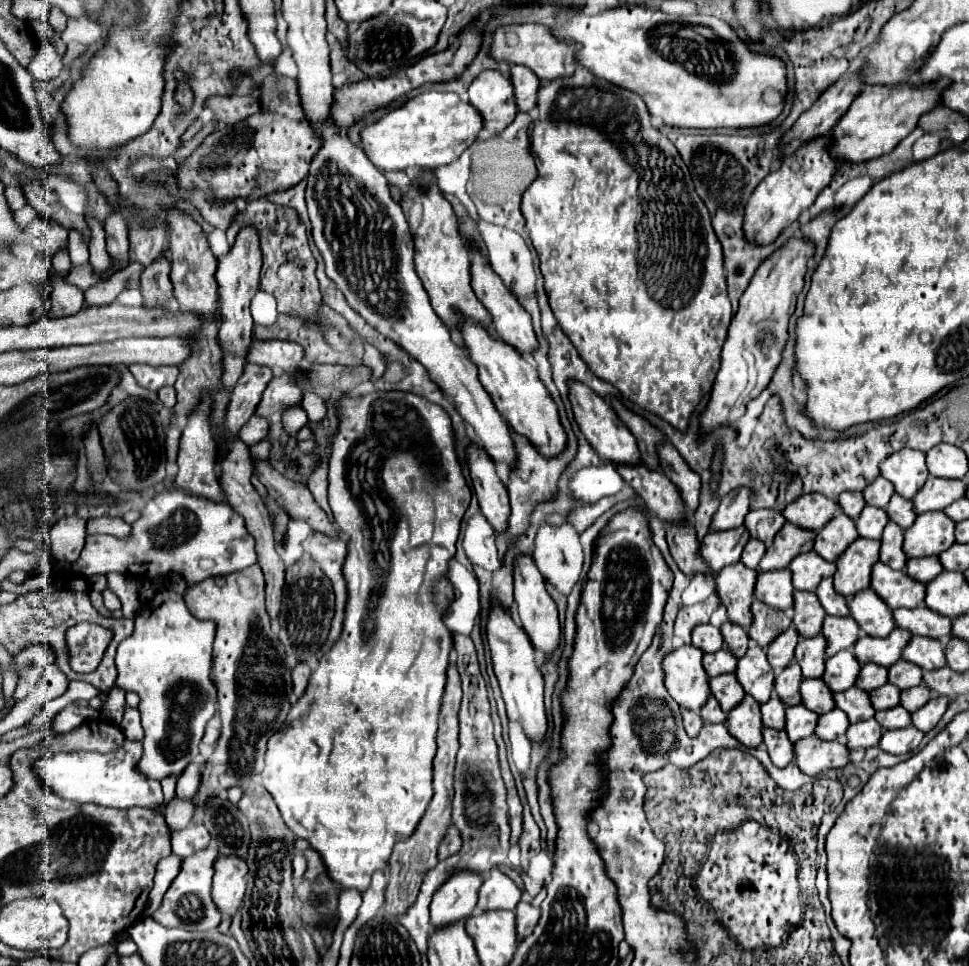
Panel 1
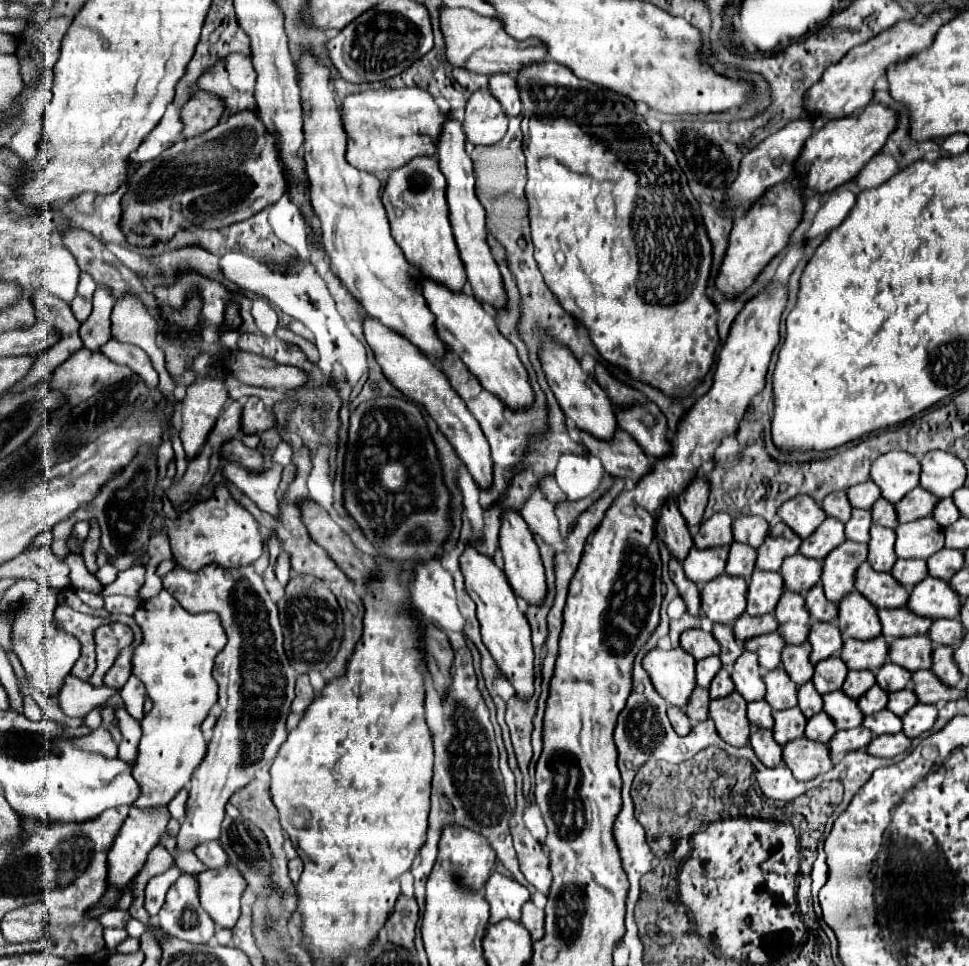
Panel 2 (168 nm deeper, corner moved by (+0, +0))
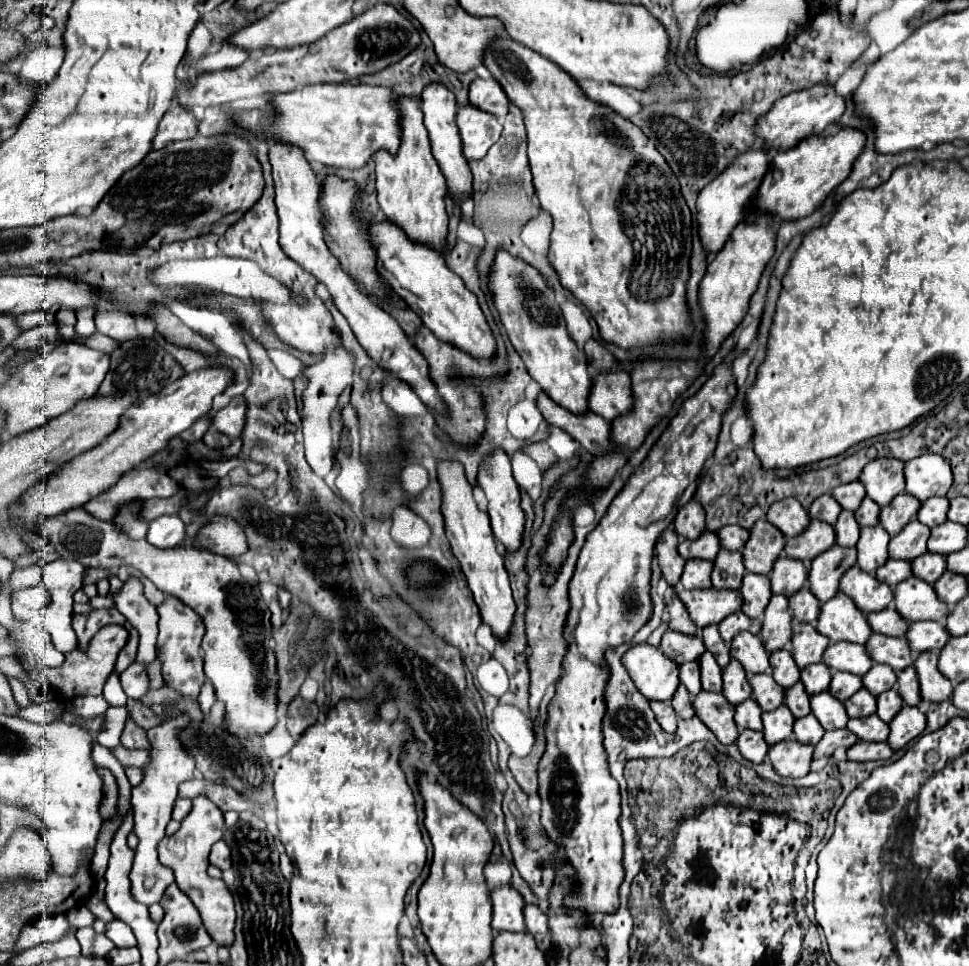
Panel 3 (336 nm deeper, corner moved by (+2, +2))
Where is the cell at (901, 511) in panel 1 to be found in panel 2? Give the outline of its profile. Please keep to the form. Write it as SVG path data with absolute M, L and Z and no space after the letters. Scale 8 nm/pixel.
M880 498L876 500L876 504L872 506L872 518L874 518L874 524L882 524L882 526L888 526L888 528L896 528L900 522L898 522L898 514L896 514L896 508L892 502L888 502L886 498Z

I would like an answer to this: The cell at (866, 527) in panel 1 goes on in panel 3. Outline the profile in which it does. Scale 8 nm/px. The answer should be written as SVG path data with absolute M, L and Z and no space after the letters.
M842 510L842 514L838 516L834 532L836 532L836 544L838 546L844 546L844 548L856 546L858 536L860 536L860 526L854 520L854 512Z

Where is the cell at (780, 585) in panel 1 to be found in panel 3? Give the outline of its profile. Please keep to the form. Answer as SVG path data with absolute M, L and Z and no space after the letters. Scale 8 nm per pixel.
M746 574L742 580L742 586L740 586L740 594L742 594L740 610L748 618L762 618L762 612L770 600L770 596L772 596L768 576Z

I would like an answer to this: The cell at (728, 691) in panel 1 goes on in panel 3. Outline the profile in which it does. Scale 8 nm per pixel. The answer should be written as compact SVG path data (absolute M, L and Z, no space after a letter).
M704 652L698 658L698 664L700 664L702 688L708 692L722 692L722 676L720 676L722 668L718 668L714 656L710 656L710 652Z

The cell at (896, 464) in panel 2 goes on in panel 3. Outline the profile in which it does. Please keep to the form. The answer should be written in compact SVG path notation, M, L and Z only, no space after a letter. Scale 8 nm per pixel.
M896 458L872 460L864 466L858 480L864 484L868 498L878 506L886 506L896 494L904 492L904 462Z

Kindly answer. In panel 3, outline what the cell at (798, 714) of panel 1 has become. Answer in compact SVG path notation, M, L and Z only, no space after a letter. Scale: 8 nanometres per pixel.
M782 704L774 712L764 712L762 724L764 724L764 740L772 746L772 744L782 742L792 736L794 716L790 716L790 710Z

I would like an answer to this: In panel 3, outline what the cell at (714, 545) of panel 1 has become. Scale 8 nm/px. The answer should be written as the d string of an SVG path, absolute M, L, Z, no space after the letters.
M688 560L684 566L684 574L680 578L680 584L686 590L696 590L696 588L710 588L710 560Z

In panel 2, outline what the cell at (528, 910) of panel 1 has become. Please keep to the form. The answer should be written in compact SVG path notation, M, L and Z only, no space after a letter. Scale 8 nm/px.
M526 902L522 906L522 920L520 922L528 928L532 940L540 940L544 936L544 910L538 910L532 902Z

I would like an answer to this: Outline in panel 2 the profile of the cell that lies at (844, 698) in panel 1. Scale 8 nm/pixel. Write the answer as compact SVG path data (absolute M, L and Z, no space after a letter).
M838 690L838 692L828 692L822 698L824 698L824 710L832 714L832 720L838 730L850 730L862 724L864 714L852 696Z

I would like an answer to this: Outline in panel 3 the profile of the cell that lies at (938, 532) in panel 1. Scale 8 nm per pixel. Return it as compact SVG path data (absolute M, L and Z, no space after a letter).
M910 520L898 536L890 538L890 544L888 544L890 558L900 558L910 562L916 556L926 554L928 536L930 536L930 528L926 528L918 520Z

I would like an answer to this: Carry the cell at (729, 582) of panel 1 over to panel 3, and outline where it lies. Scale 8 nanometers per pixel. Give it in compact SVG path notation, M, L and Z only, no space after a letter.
M678 584L676 594L698 628L720 624L726 616L740 610L738 590L708 588L702 592L686 592L686 590L680 592L680 584Z

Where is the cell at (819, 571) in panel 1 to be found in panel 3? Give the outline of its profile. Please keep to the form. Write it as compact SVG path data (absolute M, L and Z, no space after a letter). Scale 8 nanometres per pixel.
M780 556L770 574L772 594L782 594L790 598L804 586L806 576L808 576L806 564L802 564L800 560L790 560L788 556Z

